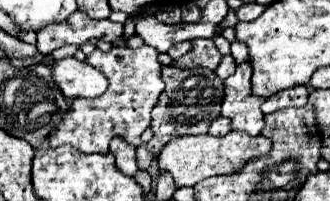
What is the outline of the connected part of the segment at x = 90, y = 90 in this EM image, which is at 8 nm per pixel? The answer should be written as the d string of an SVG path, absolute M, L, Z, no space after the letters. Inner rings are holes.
M75 58L57 60L51 66L51 74L65 98L97 98L107 90L109 84L99 70Z

